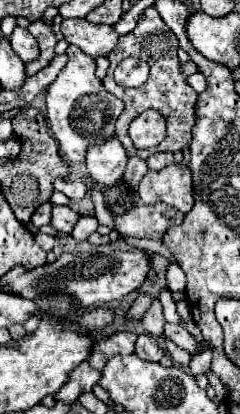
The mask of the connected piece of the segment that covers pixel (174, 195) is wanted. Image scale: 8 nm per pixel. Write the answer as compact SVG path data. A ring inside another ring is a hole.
M169 164L157 172L149 170L137 192L143 204L165 202L187 214L193 208L191 170L183 164Z

